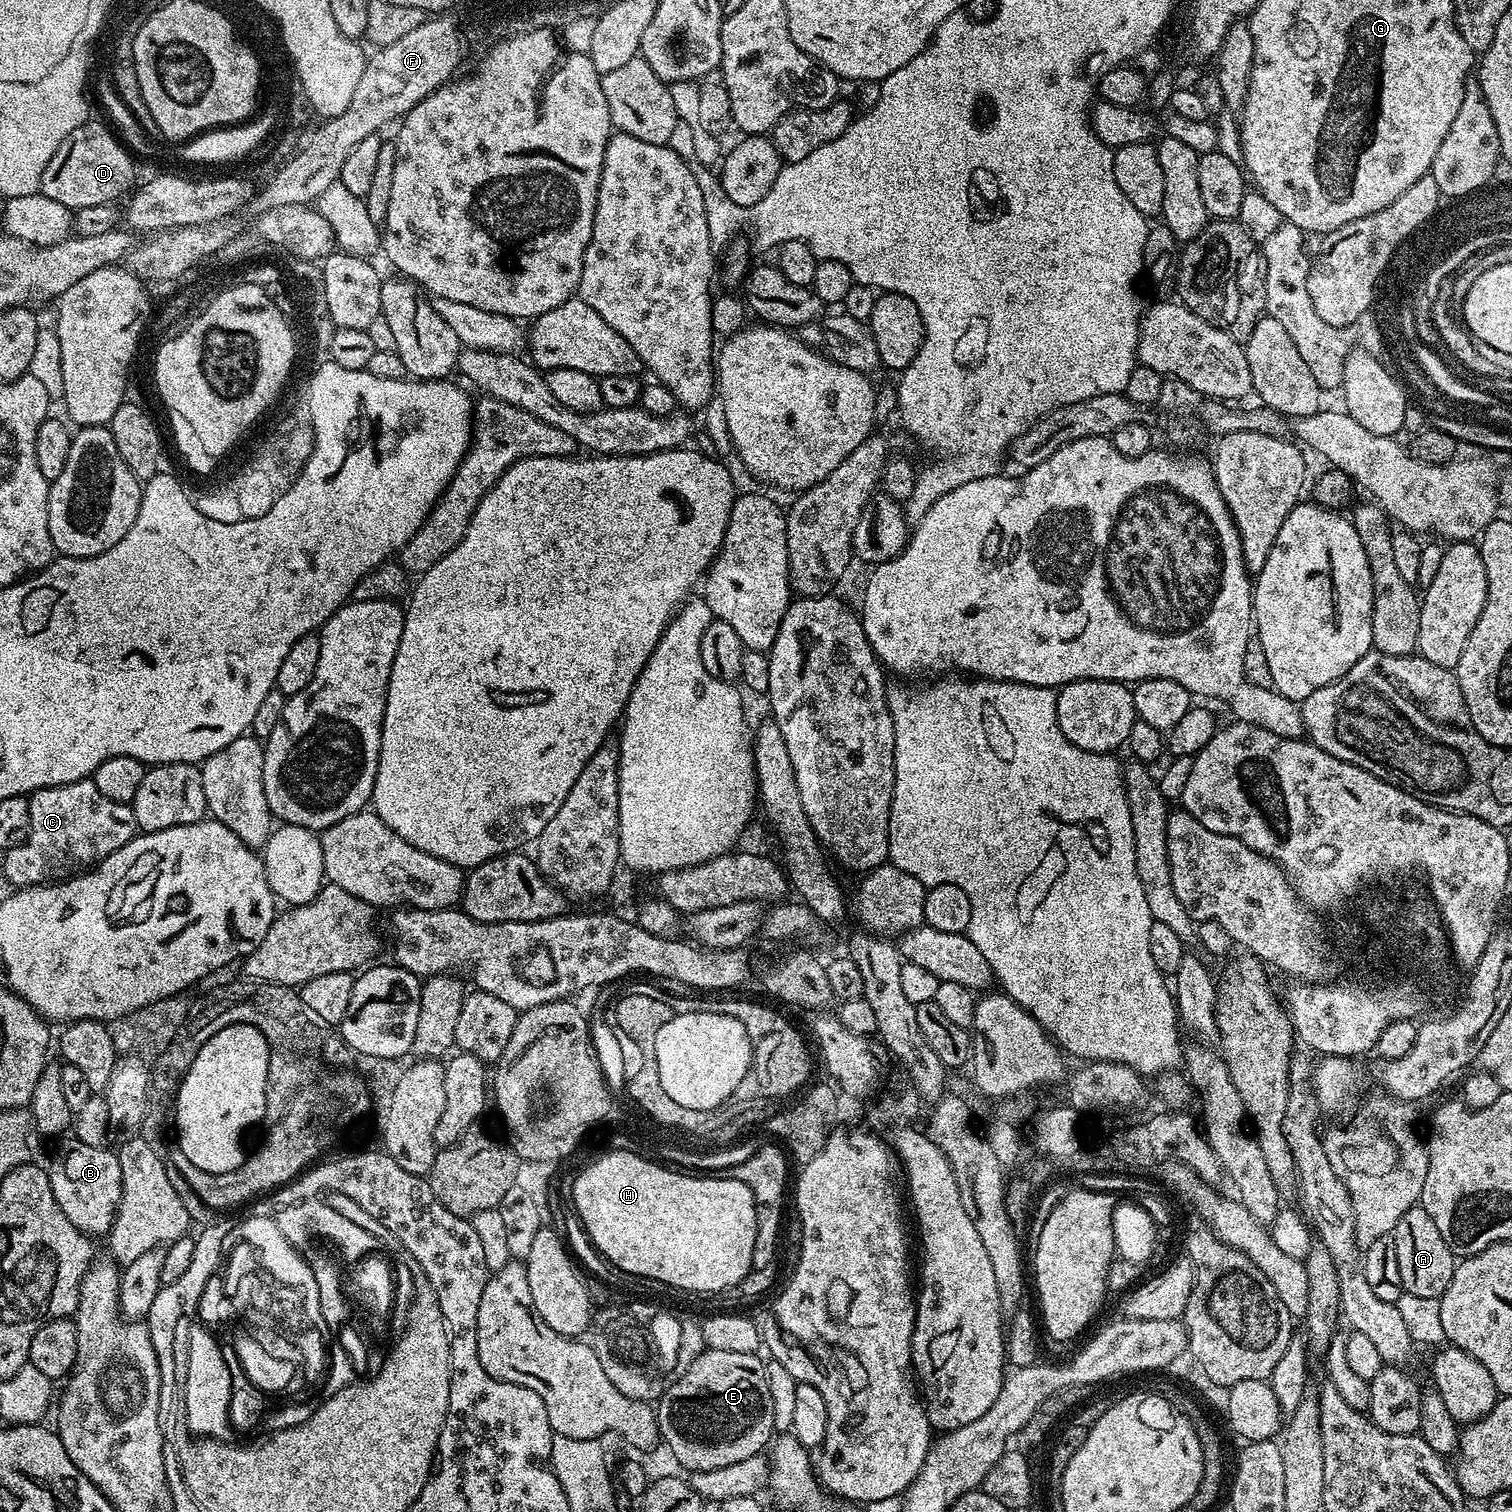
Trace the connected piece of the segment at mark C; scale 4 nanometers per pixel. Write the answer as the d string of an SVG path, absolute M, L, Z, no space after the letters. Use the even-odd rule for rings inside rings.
M91 778L40 788L28 796L28 805L30 834L2 856L4 876L13 889L54 884L87 872L138 834L132 805L104 797Z

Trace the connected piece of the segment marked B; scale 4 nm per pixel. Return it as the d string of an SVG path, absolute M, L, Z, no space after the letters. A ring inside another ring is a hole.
M70 1140L61 1148L48 1173L55 1201L76 1229L87 1236L95 1236L94 1234L102 1236L109 1233L116 1218L116 1211L119 1210L120 1200L123 1198L122 1166L119 1165L119 1158L115 1151L104 1151L77 1140Z

